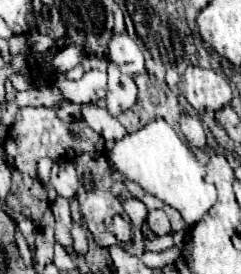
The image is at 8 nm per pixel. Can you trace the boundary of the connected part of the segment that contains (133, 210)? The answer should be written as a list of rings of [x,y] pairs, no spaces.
[[[130,197],[130,199],[122,201],[122,207],[130,215],[130,219],[132,219],[134,225],[142,225],[140,223],[140,213],[146,213],[146,205],[142,201],[138,201],[136,197]]]

